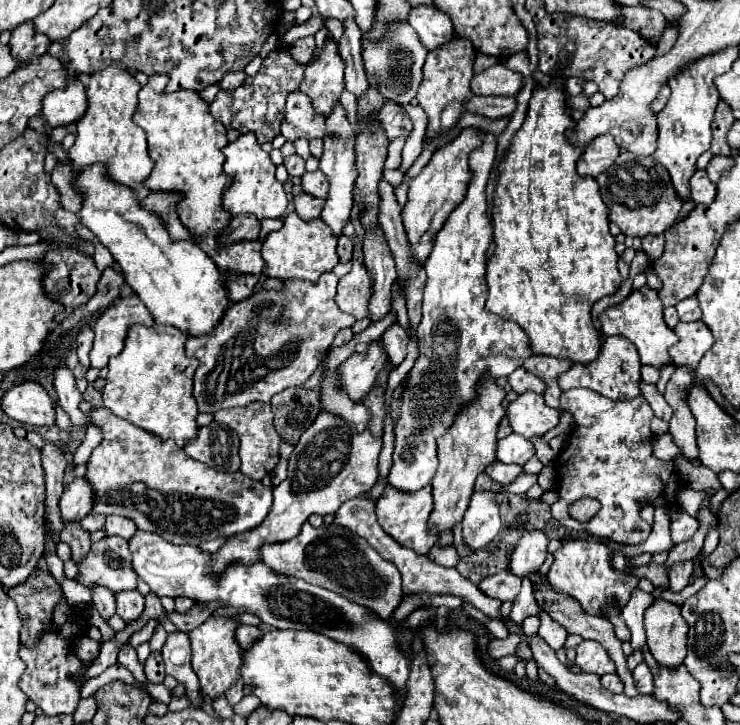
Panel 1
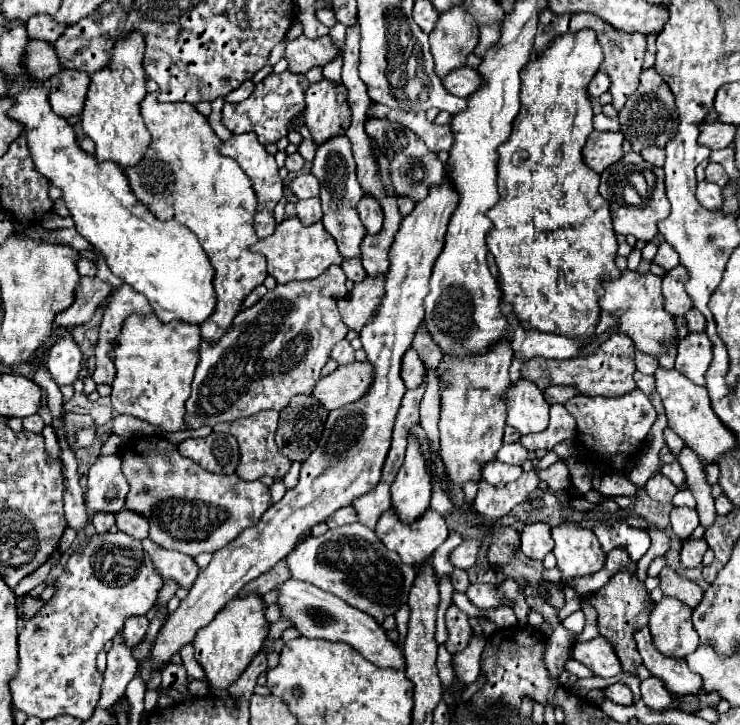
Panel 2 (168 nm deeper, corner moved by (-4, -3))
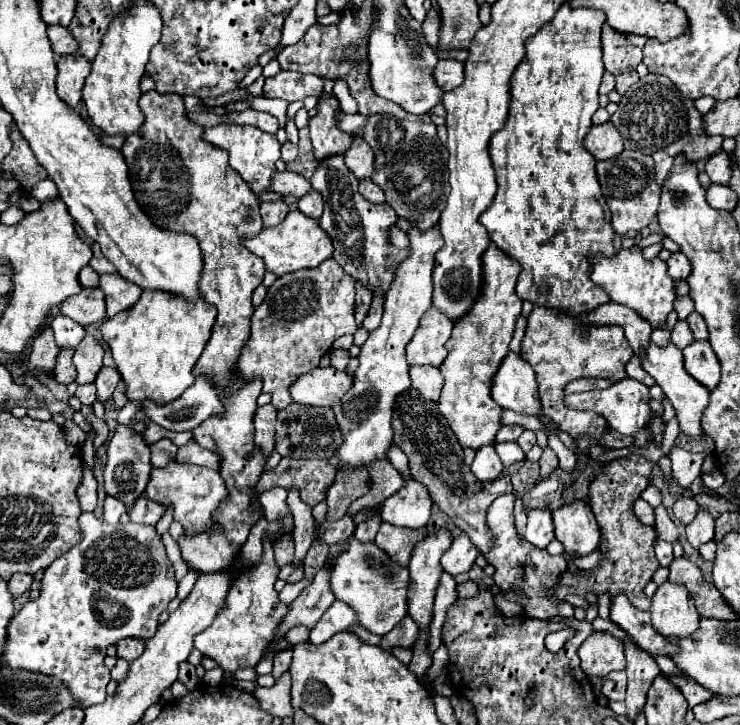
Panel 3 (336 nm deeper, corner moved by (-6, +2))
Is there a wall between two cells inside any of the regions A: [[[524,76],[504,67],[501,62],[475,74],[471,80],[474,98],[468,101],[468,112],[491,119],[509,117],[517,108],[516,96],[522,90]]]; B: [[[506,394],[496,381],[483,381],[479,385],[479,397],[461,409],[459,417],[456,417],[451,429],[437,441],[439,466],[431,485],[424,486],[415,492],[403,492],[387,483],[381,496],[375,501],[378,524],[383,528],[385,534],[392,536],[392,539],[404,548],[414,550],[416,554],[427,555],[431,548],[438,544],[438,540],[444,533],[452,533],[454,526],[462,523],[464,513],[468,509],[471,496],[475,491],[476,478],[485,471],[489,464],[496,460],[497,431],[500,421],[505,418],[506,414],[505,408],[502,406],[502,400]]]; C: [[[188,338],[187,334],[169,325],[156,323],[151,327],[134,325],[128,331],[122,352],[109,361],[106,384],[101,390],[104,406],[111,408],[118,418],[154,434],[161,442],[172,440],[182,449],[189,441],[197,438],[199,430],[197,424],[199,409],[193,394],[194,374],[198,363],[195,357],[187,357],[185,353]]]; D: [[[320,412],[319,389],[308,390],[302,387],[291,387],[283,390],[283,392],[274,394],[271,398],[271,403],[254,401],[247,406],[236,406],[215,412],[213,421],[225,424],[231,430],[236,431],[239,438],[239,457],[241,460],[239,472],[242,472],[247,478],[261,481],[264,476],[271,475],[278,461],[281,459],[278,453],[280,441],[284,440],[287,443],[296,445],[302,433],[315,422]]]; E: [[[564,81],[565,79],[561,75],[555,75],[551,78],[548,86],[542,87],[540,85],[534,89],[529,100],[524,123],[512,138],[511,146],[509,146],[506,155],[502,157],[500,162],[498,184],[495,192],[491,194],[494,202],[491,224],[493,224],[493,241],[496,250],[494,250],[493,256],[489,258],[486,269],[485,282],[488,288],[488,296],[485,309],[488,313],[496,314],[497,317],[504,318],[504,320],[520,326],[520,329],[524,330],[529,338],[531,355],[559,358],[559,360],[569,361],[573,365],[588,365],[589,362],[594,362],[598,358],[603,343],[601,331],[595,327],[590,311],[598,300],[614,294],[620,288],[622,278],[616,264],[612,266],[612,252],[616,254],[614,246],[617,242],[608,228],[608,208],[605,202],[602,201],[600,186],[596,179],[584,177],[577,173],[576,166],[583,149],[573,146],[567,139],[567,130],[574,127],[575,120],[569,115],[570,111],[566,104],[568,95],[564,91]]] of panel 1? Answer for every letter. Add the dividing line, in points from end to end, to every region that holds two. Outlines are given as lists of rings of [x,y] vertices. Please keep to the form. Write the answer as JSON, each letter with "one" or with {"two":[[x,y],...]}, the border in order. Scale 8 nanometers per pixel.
{"A":{"two":[[474,95],[495,94],[513,95],[515,97]]},"B":{"two":[[431,485],[432,509],[427,519],[427,528],[438,539]]},"C":"one","D":{"two":[[271,403],[270,408],[273,414],[275,430],[281,439]]},"E":"one"}

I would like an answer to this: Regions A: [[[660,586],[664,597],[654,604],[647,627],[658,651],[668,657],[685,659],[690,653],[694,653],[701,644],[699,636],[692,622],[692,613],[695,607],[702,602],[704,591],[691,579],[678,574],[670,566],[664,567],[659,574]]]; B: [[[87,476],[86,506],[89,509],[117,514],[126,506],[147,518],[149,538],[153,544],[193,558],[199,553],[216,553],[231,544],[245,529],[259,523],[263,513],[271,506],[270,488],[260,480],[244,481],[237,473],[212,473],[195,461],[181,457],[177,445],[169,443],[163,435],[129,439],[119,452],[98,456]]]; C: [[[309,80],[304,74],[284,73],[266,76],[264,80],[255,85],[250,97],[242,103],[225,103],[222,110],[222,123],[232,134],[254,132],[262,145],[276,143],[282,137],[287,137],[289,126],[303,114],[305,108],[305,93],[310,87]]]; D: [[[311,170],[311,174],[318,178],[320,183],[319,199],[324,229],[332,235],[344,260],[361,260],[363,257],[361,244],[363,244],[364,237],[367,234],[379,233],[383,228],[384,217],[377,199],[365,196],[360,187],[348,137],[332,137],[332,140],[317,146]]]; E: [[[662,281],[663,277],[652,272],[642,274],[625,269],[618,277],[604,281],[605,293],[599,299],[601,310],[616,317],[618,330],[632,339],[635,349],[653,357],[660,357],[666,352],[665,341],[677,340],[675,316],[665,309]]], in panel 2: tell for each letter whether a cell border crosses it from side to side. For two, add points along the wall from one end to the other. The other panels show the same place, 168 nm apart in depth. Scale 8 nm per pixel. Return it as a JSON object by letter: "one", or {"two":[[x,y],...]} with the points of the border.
{"A":{"two":[[664,596],[673,596],[682,600],[692,610]]},"B":{"two":[[119,452],[121,472],[126,477],[129,485],[124,502],[125,505]]},"C":"one","D":{"two":[[363,194],[357,201],[356,209],[367,233]]},"E":"one"}

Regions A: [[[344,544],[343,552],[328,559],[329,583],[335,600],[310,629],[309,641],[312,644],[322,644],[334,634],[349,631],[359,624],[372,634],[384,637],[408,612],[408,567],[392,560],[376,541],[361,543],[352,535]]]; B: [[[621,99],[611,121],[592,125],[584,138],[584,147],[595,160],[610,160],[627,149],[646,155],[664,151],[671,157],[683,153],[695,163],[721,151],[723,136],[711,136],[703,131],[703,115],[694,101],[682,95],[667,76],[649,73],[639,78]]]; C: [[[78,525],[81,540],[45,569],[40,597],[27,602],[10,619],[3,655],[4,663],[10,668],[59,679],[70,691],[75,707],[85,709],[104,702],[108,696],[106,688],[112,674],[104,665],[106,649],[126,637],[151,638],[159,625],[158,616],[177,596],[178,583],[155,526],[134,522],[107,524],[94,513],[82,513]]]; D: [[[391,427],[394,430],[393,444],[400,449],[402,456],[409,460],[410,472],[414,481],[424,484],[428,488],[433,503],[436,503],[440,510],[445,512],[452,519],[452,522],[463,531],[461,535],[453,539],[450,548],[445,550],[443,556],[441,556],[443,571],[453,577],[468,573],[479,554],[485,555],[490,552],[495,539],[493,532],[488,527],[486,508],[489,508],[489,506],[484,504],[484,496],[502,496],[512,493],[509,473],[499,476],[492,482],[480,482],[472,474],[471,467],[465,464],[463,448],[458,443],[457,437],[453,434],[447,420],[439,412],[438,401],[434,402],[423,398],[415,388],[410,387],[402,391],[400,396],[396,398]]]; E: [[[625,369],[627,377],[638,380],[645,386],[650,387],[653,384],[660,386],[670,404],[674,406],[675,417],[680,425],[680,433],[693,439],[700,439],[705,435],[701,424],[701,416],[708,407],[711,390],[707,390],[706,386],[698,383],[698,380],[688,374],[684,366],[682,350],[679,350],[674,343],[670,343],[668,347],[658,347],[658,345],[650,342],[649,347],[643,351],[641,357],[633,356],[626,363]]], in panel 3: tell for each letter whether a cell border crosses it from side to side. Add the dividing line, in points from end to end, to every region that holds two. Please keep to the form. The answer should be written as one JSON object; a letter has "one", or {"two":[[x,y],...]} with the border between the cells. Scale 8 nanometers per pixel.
{"A":{"two":[[335,599],[337,598],[347,603],[355,612],[359,623]]},"B":{"two":[[611,121],[622,138],[623,148]]},"C":"one","D":{"two":[[463,533],[468,536],[468,539],[481,553]]},"E":{"two":[[640,358],[641,366],[655,383]]}}

